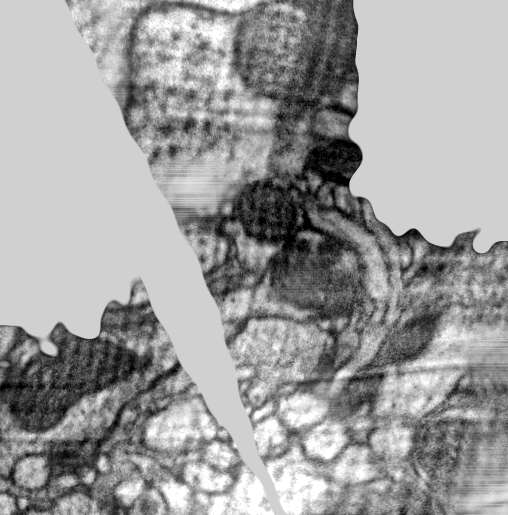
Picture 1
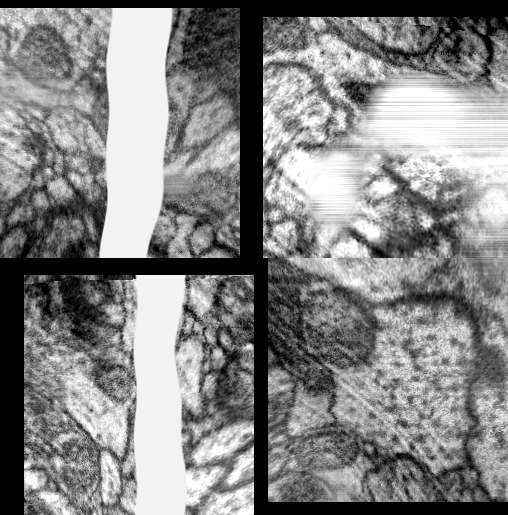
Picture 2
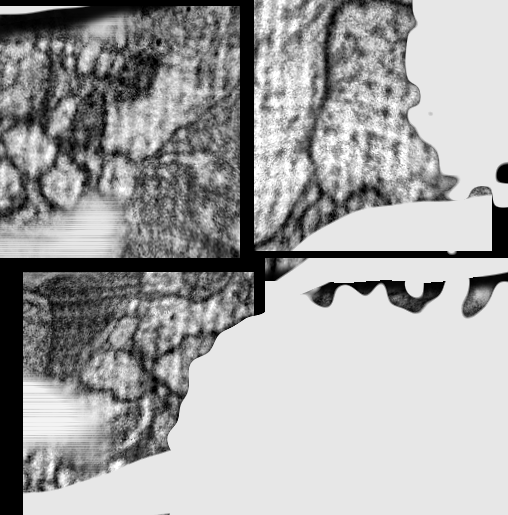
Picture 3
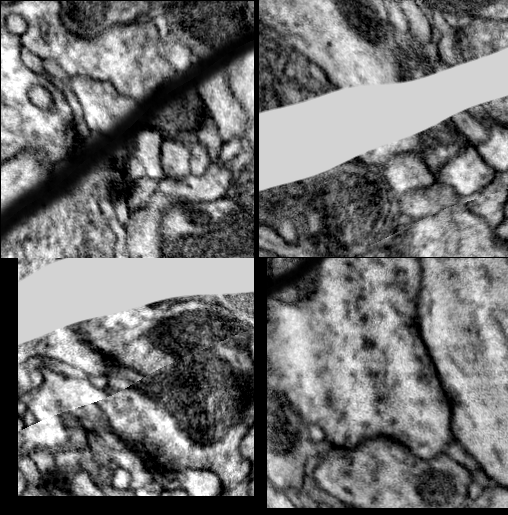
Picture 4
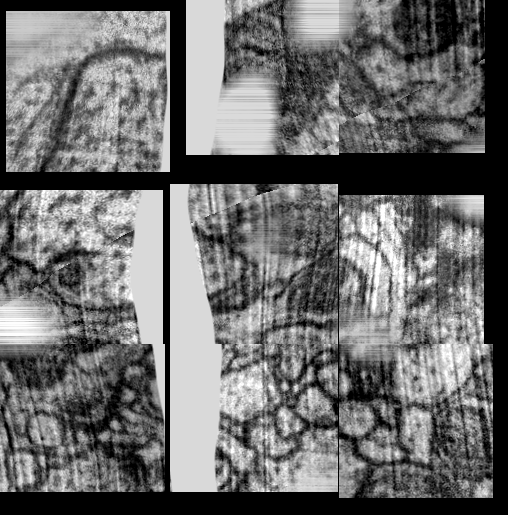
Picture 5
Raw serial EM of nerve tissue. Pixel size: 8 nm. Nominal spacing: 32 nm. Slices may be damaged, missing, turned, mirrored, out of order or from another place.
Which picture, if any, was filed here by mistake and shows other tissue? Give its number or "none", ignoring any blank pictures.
none

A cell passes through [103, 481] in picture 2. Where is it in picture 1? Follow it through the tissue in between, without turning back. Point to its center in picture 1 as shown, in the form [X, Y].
[393, 439]

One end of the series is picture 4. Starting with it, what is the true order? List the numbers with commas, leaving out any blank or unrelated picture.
4, 3, 1, 5, 2

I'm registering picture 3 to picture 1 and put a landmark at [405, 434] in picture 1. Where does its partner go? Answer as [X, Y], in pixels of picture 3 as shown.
[127, 180]

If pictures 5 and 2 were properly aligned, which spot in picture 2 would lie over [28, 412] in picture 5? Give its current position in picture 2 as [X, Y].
[505, 183]

